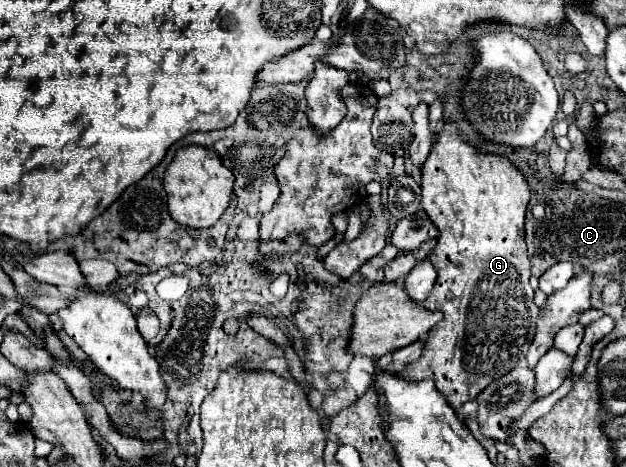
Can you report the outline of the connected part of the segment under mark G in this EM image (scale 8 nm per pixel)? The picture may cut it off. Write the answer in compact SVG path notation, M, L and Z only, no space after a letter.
M446 122L440 128L438 140L422 166L420 186L422 208L428 216L432 216L432 222L436 222L440 230L438 244L428 256L438 272L438 280L424 306L430 310L442 310L444 318L428 332L422 358L400 372L400 376L406 380L434 380L448 404L454 410L460 410L460 406L466 400L476 398L484 386L516 368L516 364L524 360L534 338L540 310L532 300L534 290L528 284L530 258L524 242L524 216L530 202L530 188L524 174L506 156L488 154L474 148L460 136L452 122Z

